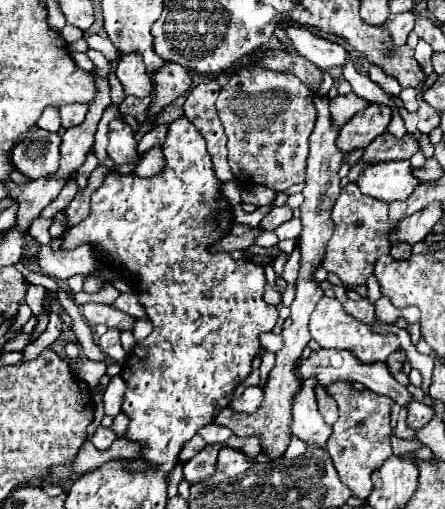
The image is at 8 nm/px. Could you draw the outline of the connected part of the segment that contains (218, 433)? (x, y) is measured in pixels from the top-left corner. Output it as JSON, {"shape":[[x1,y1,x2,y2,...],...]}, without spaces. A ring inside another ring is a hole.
{"shape":[[210,423,208,427,202,427,198,431,202,435,202,439,212,445,212,443,224,443,226,439,232,437,232,431,228,431,228,427,220,427,218,423]]}

